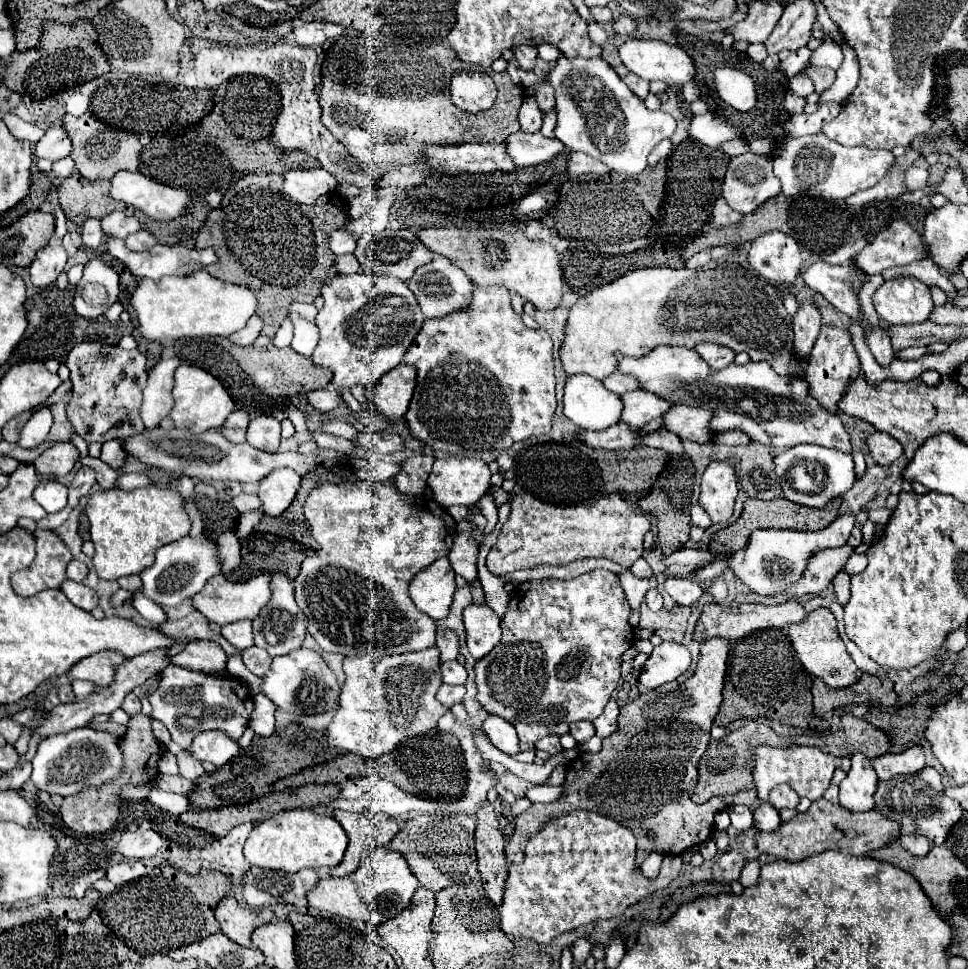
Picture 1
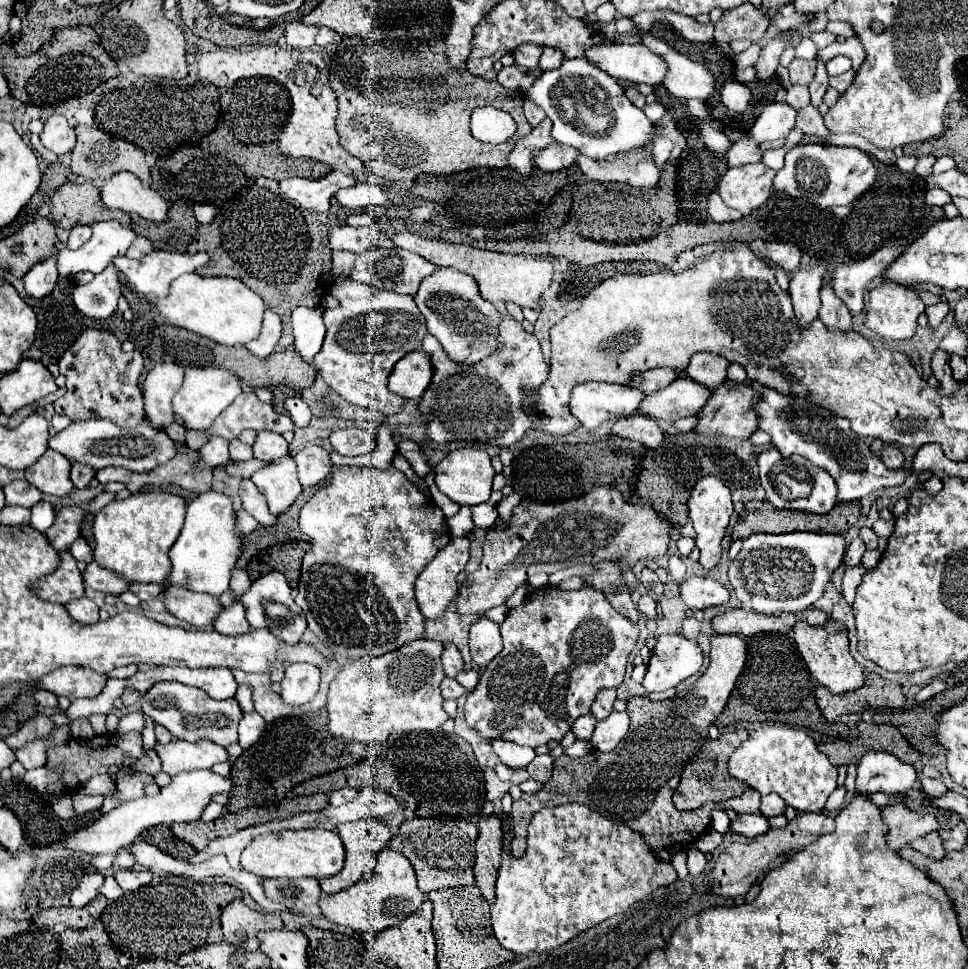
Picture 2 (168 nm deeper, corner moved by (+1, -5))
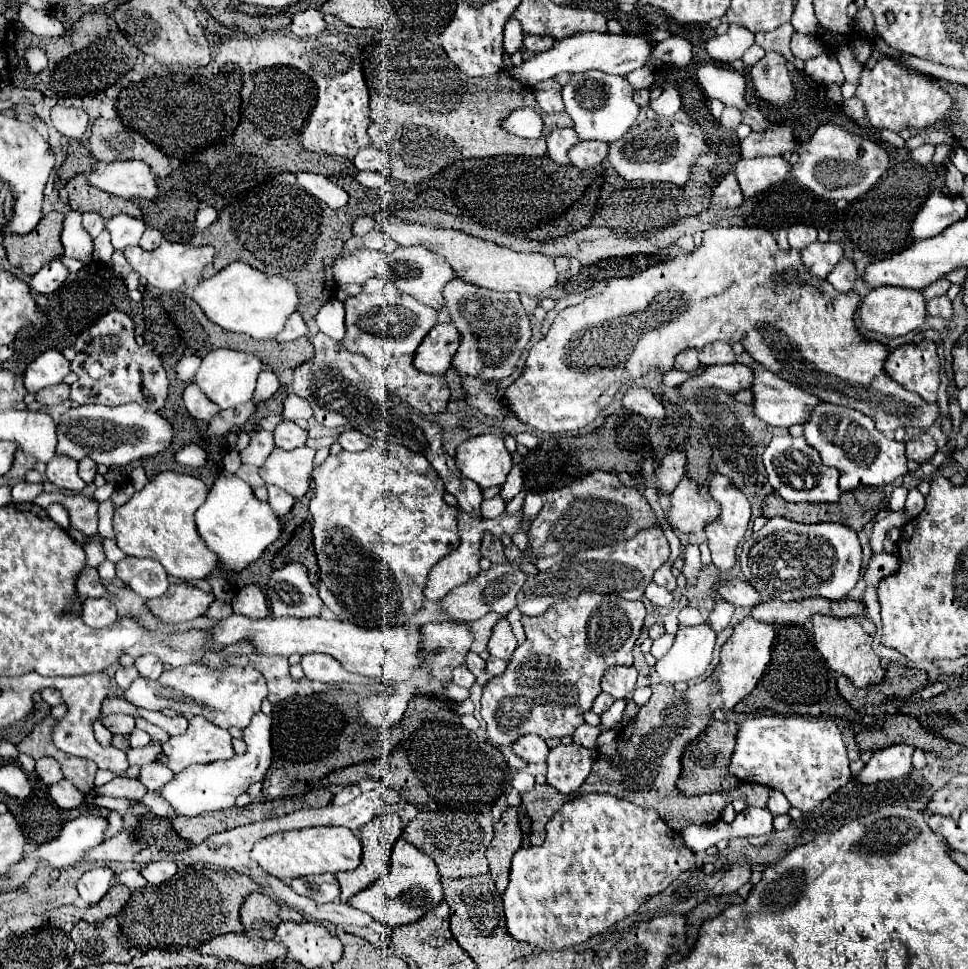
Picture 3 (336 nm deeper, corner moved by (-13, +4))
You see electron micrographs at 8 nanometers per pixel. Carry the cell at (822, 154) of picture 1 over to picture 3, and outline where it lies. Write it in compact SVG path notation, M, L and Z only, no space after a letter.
M822 123L812 139L798 149L798 155L800 159L792 167L792 175L814 195L830 201L858 199L884 175L890 163L890 157L882 145L874 143L866 135L846 131L834 123Z

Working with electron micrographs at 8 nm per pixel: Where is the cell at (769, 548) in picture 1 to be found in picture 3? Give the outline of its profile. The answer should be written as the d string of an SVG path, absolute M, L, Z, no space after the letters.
M772 517L768 523L756 531L750 533L750 537L742 543L740 551L740 567L744 573L744 579L756 587L756 591L764 599L780 599L780 601L798 601L806 597L824 597L838 601L848 595L850 589L860 579L860 569L862 569L862 549L858 535L840 523L818 523L818 525L808 525L808 523L796 523L784 517Z

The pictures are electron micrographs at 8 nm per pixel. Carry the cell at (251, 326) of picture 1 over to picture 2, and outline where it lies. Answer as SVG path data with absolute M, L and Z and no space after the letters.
M266 310L264 312L264 322L262 322L260 336L254 338L252 342L248 342L246 350L250 354L256 354L256 356L268 356L270 352L274 352L274 346L276 346L276 342L280 338L280 332L282 332L280 318L276 318L274 312Z

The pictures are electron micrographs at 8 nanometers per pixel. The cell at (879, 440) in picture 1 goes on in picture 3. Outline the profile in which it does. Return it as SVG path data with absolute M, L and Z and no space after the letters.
M918 433L906 441L906 457L916 463L926 463L934 457L938 445L928 433Z

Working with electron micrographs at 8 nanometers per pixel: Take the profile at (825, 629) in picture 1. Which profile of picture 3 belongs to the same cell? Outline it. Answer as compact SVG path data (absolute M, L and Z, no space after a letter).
M814 615L812 625L814 625L812 631L814 631L816 649L836 673L846 675L856 687L868 687L884 679L884 669L880 667L880 659L872 651L872 639L876 633L876 625L868 617L836 619L828 615Z

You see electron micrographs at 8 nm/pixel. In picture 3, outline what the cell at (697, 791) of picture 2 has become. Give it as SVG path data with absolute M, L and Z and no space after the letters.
M712 719L708 723L706 731L700 733L698 739L694 739L686 745L682 759L680 759L682 761L680 779L676 783L684 795L704 795L704 793L716 793L716 791L730 791L742 783L728 773L730 755L734 751L734 731L736 731L736 723Z

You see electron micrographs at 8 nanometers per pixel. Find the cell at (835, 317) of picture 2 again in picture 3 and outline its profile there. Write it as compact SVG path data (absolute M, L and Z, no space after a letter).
M842 257L826 277L838 291L850 291L856 281L856 267L850 257Z

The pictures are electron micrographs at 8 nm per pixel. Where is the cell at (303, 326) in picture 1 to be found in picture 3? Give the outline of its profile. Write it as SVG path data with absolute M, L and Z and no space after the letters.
M330 299L316 315L316 323L322 333L330 335L332 339L340 341L346 335L346 325L344 325L344 303L338 299Z

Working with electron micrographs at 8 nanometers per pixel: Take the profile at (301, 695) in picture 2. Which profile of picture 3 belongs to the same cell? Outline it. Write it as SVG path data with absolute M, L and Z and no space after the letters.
M324 653L304 655L302 657L302 669L310 681L318 681L318 683L340 683L340 681L362 683L362 681L366 681L360 675L348 673L342 667L342 663L338 663L336 659L332 659L330 655L324 655Z

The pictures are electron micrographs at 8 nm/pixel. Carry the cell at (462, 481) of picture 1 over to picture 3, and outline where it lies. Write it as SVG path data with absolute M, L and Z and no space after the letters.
M498 435L470 437L456 449L456 465L460 473L476 481L482 489L502 485L512 469L512 457Z

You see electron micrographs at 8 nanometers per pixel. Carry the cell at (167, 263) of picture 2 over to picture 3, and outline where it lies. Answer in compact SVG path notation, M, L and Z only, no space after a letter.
M162 241L160 247L154 249L154 251L144 251L140 247L126 247L124 257L132 265L132 269L136 273L140 273L142 279L150 287L154 287L160 293L172 293L172 291L180 291L190 277L198 277L202 273L202 269L212 263L214 249L212 247L198 247L196 249L196 247L188 245L188 243Z

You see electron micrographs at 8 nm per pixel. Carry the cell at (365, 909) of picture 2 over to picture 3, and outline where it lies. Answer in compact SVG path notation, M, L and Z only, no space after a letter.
M400 837L392 851L390 871L382 875L382 879L374 881L370 887L362 889L354 899L350 899L350 905L372 915L376 921L380 921L386 927L398 927L398 925L414 923L416 919L432 911L442 899L444 895L442 895L436 863Z

